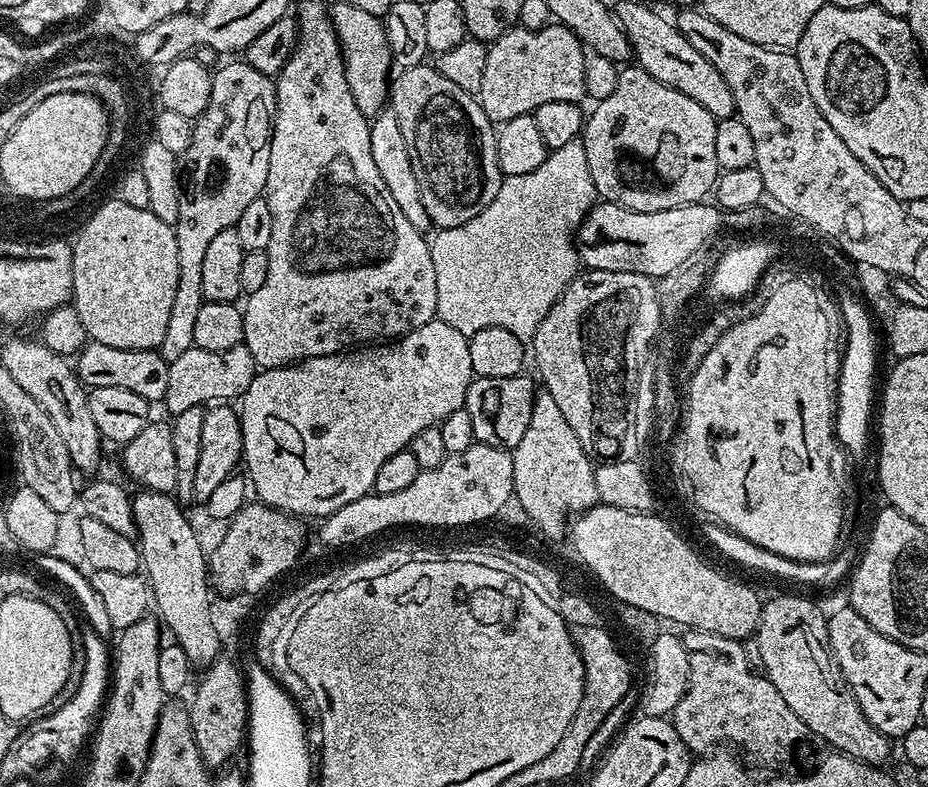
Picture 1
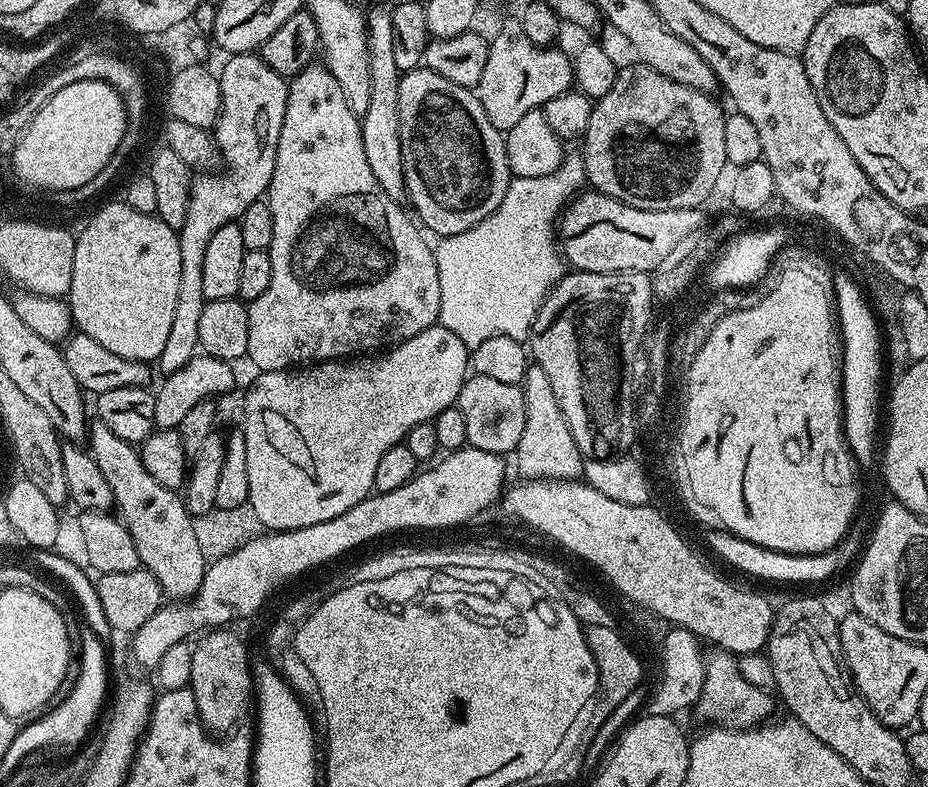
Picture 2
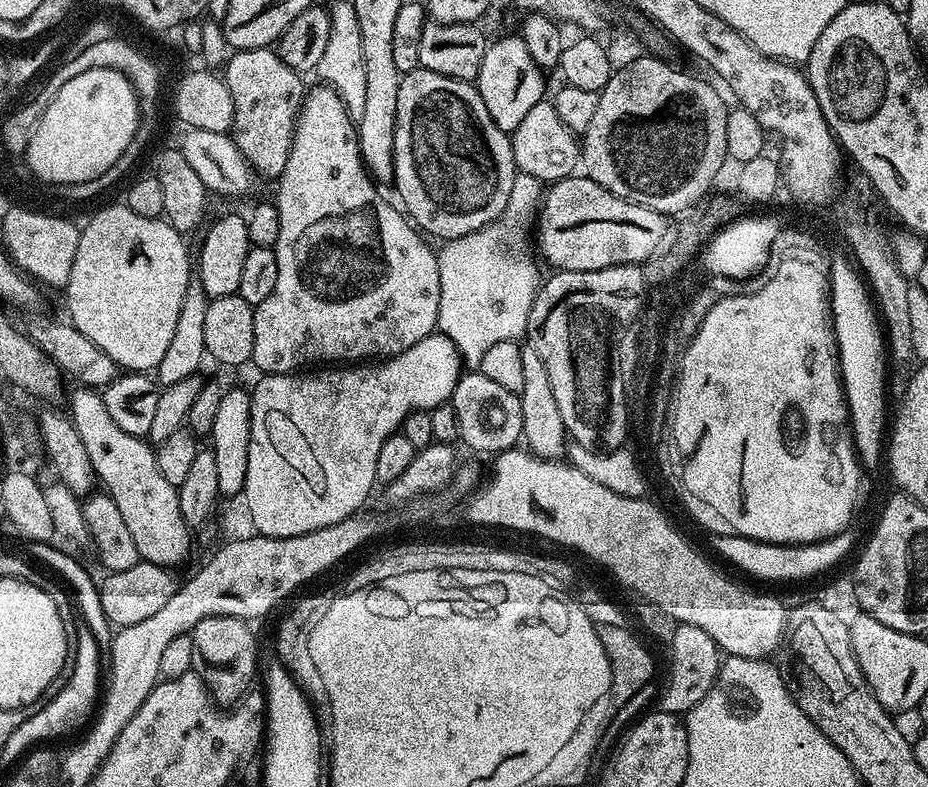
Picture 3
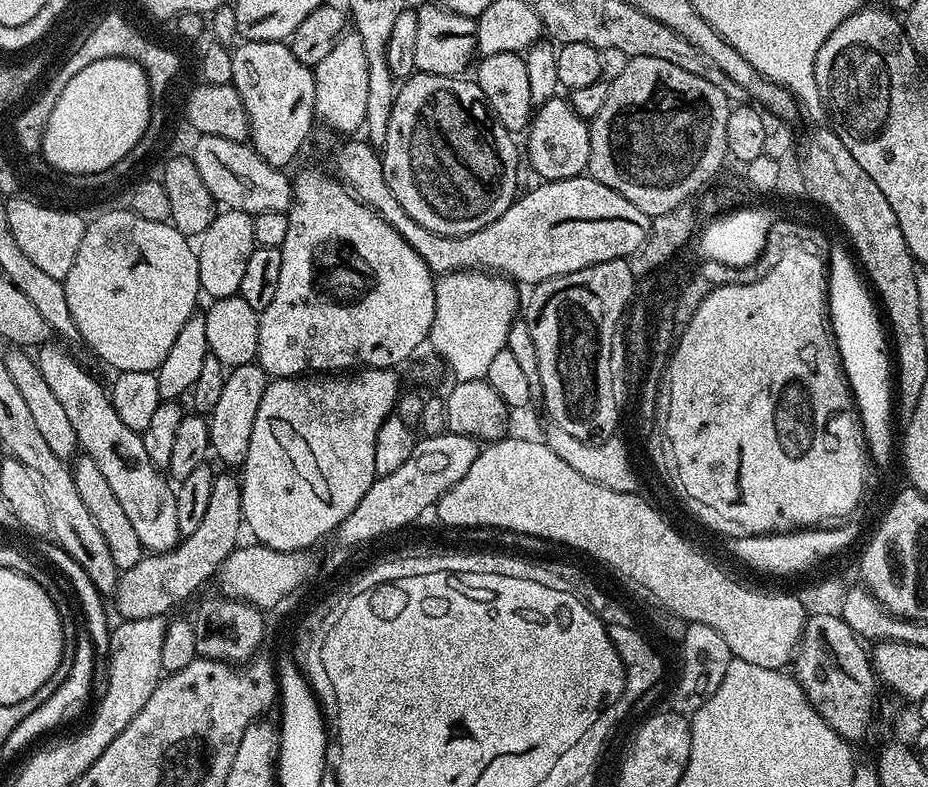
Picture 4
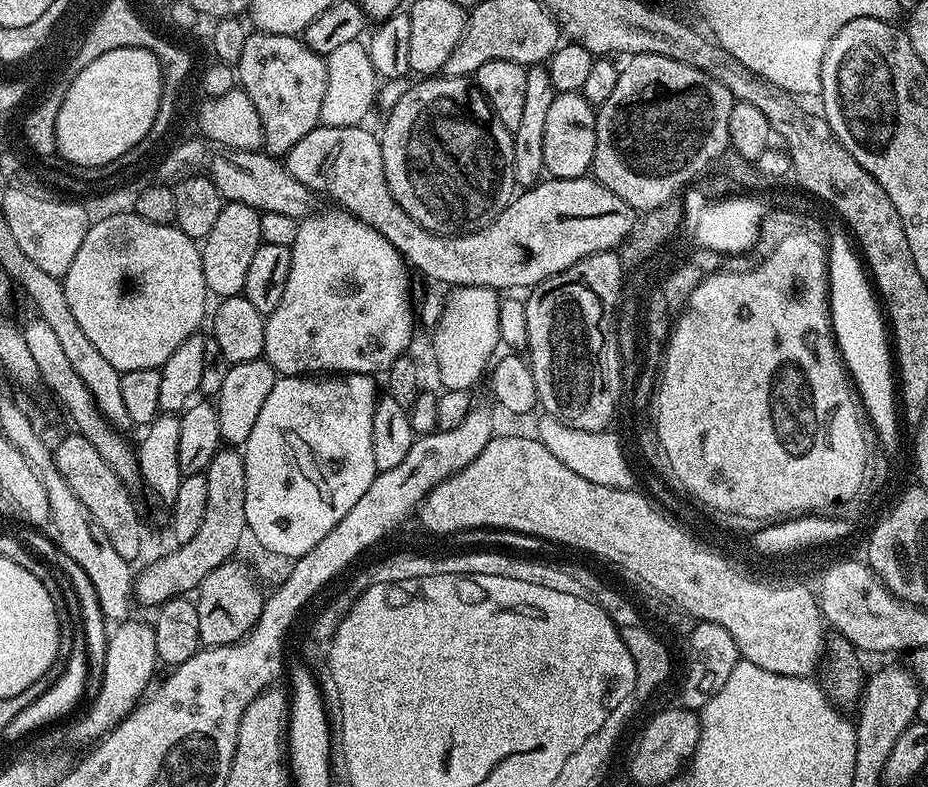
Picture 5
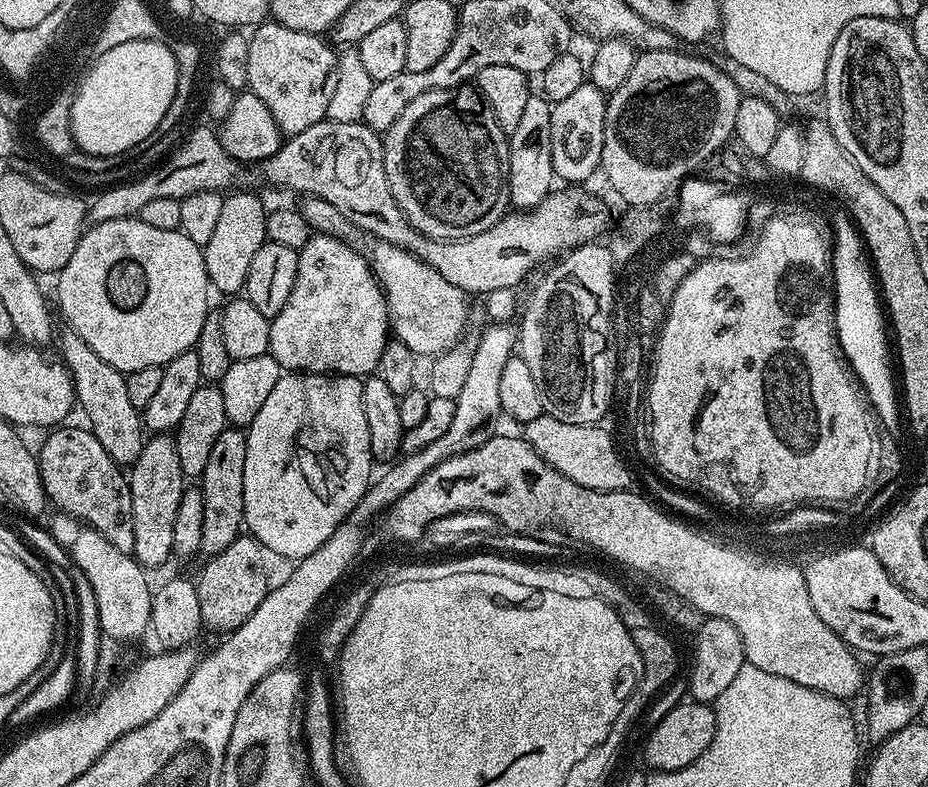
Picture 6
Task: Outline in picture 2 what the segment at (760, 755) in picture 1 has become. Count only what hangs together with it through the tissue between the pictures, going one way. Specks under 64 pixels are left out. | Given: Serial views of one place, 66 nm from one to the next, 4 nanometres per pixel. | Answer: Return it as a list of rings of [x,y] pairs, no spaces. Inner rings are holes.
[[[712,650],[704,661],[704,681],[702,692],[696,699],[694,712],[697,712],[707,723],[721,728],[747,730],[767,721],[772,712],[772,700],[769,693],[757,684],[752,684],[742,674],[740,661],[733,653],[723,650]]]

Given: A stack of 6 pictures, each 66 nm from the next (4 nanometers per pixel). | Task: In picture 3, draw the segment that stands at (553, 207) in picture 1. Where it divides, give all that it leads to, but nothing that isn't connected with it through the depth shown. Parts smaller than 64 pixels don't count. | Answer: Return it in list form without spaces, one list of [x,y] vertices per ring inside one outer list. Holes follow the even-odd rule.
[[[518,174],[514,178],[514,187],[510,190],[510,202],[506,202],[506,210],[500,217],[477,232],[447,241],[443,245],[444,249],[439,249],[440,305],[436,327],[439,335],[454,342],[465,365],[478,366],[482,362],[482,354],[486,354],[486,350],[490,350],[494,342],[519,341],[527,333],[530,306],[536,297],[536,291],[540,289],[542,275],[536,269],[537,261],[534,256],[532,261],[532,256],[528,253],[524,231],[533,227],[541,199],[541,181],[535,180],[533,176]]]

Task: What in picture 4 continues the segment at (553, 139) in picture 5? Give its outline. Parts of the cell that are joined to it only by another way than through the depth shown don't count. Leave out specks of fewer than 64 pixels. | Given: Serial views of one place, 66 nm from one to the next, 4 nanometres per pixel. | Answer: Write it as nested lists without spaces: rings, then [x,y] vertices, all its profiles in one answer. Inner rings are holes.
[[[557,94],[539,105],[526,129],[528,136],[528,160],[541,181],[565,180],[585,175],[590,158],[589,121],[572,109],[571,103]]]

